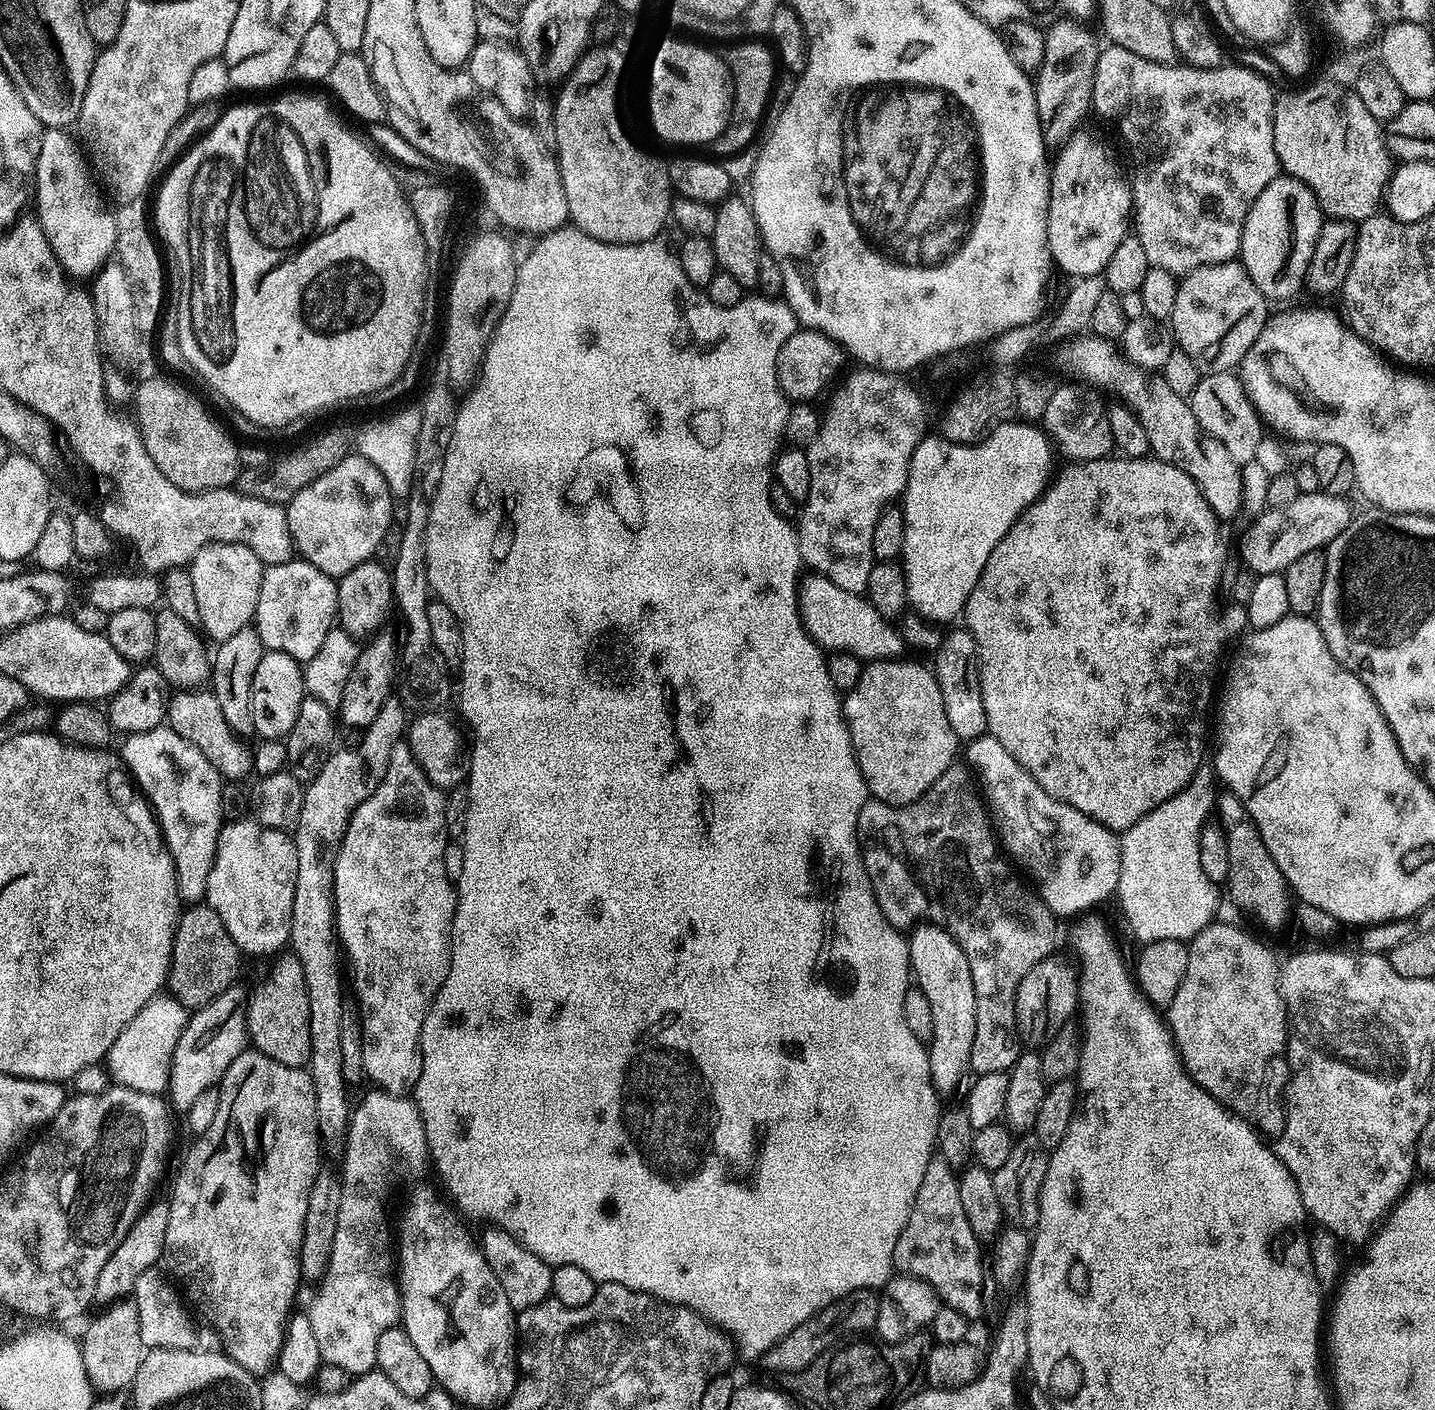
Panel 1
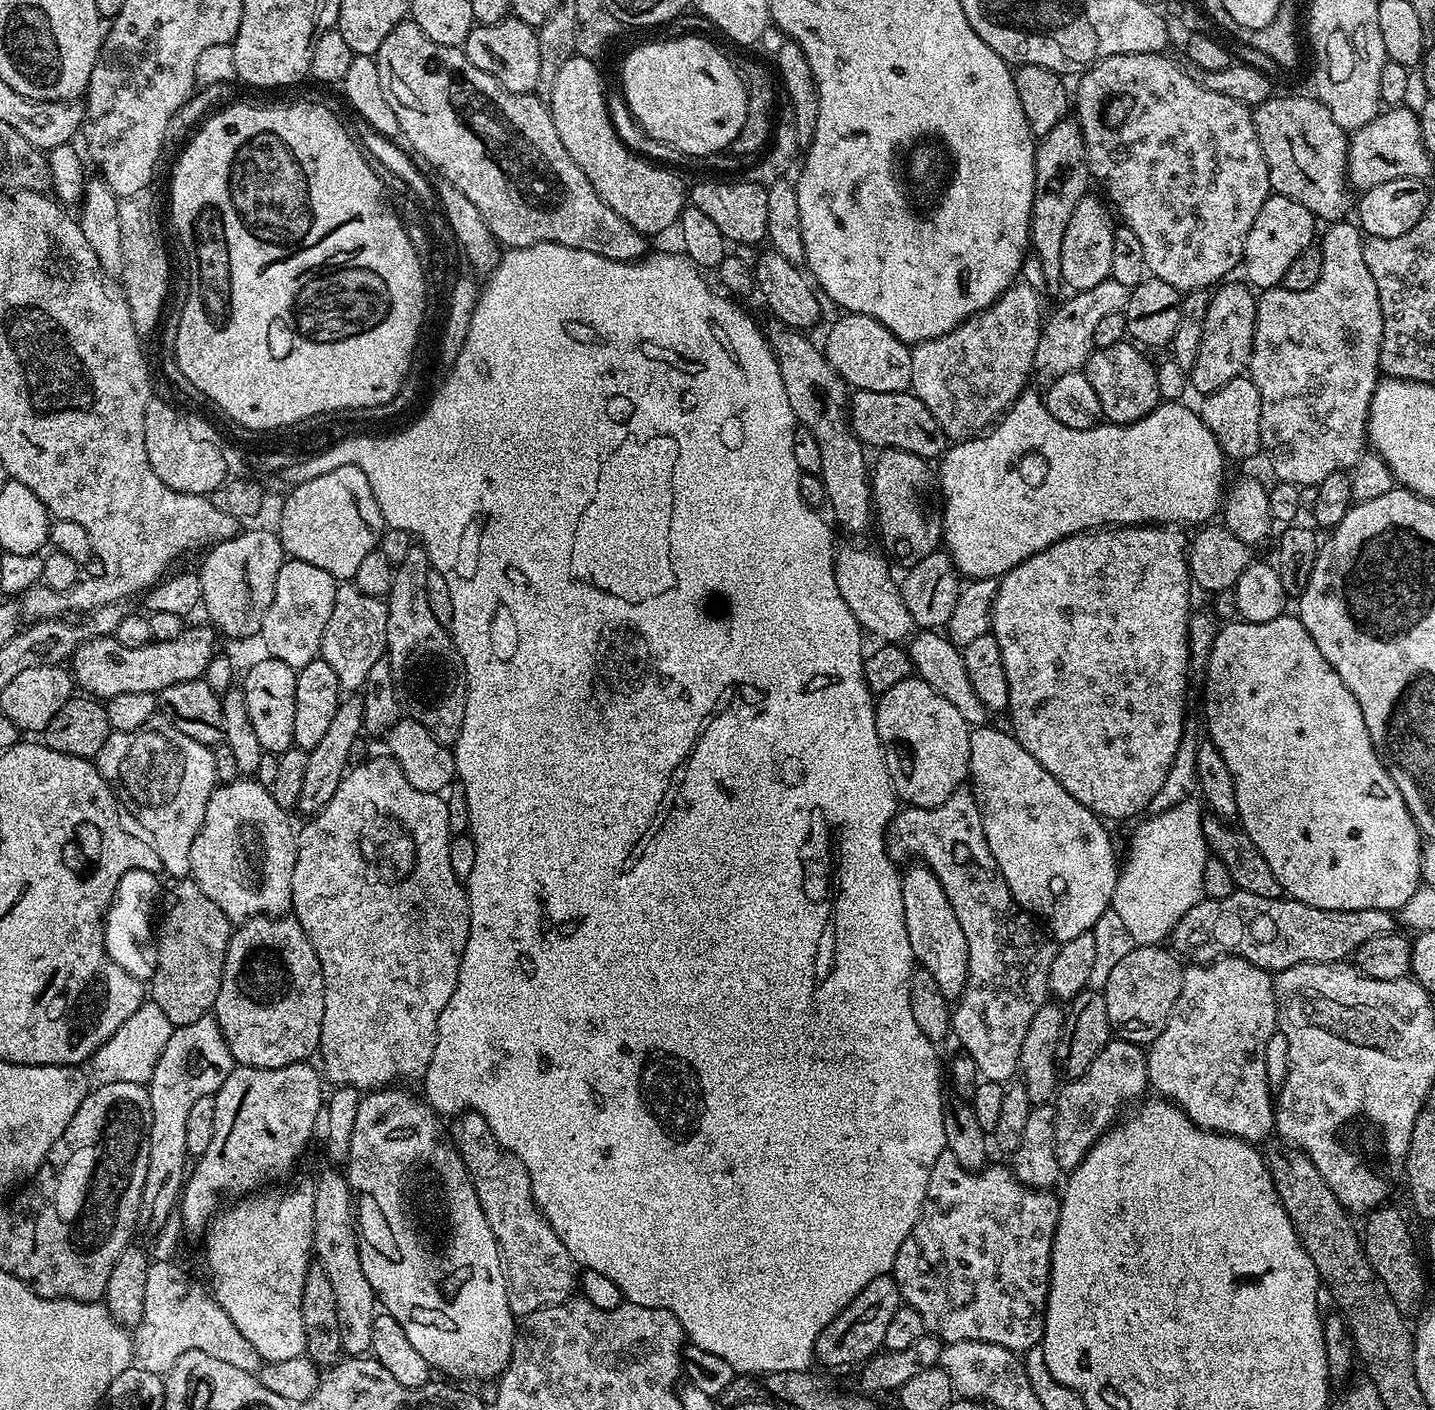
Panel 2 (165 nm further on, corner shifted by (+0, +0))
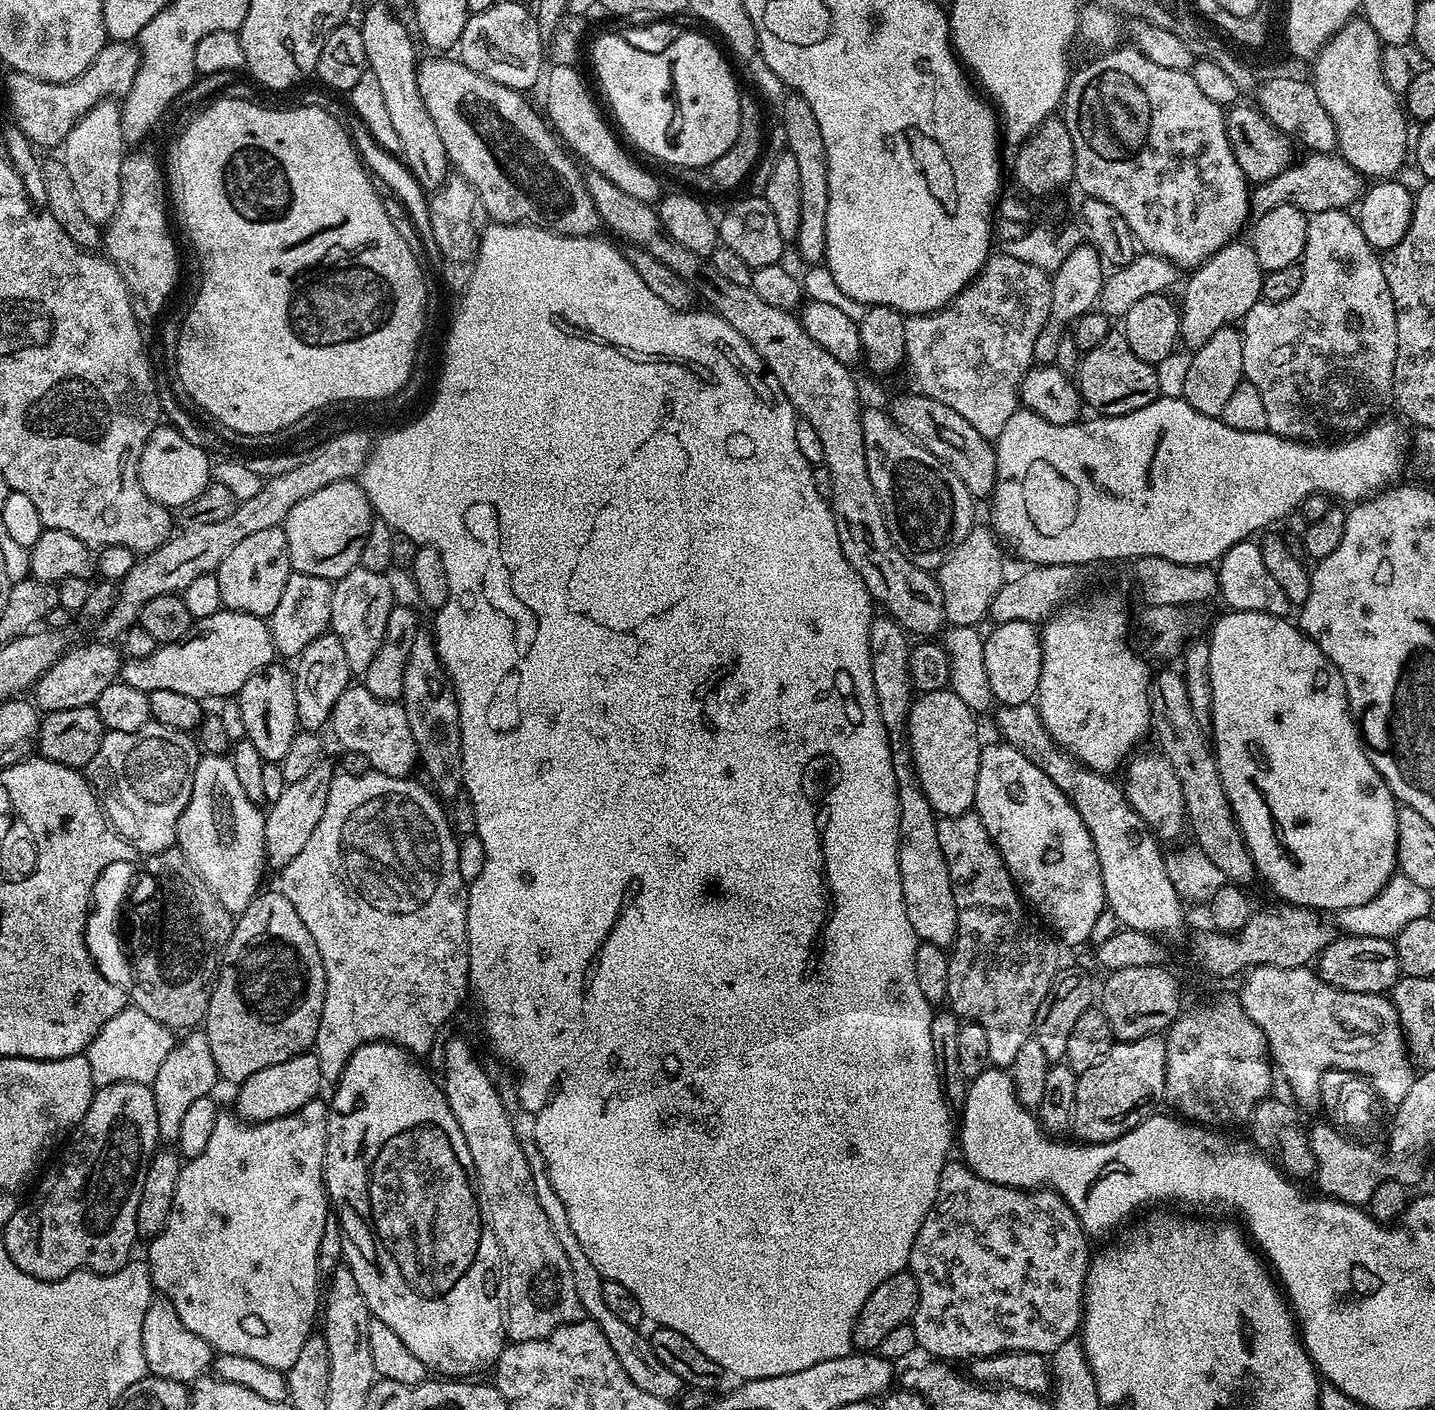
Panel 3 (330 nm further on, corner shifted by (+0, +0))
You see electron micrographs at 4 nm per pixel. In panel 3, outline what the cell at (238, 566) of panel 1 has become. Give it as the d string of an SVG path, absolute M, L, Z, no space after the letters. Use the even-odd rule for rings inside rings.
M283 527L258 530L250 538L242 538L226 558L216 567L218 591L222 594L222 605L229 612L245 612L251 616L267 618L274 614L282 590L291 576L292 563L288 557L288 543Z

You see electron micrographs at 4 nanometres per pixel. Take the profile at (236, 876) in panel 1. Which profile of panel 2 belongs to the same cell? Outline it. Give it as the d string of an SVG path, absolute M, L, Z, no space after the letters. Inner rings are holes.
M241 778L221 783L212 792L206 814L194 846L190 850L191 879L228 915L233 922L251 920L253 916L278 916L292 906L292 879L296 861L297 833L288 825L289 813L274 802L271 791L257 784L255 779Z

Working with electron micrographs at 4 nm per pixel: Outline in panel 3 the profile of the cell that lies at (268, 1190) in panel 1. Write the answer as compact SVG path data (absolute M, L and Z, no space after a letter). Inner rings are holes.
M309 1050L286 1062L278 1062L278 1066L266 1066L266 1070L258 1070L258 1074L250 1074L250 1078L246 1078L235 1089L236 1108L234 1107L234 1112L241 1120L254 1124L289 1116L292 1112L299 1112L302 1106L306 1106L306 1102L317 1099L321 1095L320 1087L322 1087L322 1081L318 1070L318 1058L315 1051Z

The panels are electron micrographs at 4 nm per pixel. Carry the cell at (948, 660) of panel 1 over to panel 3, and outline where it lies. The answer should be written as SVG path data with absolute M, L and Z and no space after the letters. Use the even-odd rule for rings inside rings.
M1015 620L996 624L993 629L984 636L986 678L990 682L993 701L1006 708L1033 703L1042 672L1042 646L1037 625L1027 620Z

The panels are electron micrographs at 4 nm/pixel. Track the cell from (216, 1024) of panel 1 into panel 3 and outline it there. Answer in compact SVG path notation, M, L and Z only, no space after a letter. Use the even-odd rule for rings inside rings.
M192 1030L187 1033L185 1040L177 1039L173 1043L170 1054L162 1061L158 1069L158 1078L151 1084L154 1094L154 1106L158 1110L158 1130L160 1140L174 1142L178 1138L178 1129L182 1127L182 1118L186 1109L197 1098L212 1096L212 1087L218 1084L214 1058L210 1054L210 1042L202 1030Z

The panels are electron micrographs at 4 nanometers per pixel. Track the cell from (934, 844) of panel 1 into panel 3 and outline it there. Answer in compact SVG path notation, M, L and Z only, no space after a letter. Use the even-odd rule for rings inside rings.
M975 811L964 812L960 816L945 816L937 819L936 825L938 846L942 846L942 854L948 863L954 906L958 914L956 943L952 945L948 957L950 982L946 1004L961 1021L977 1024L982 1026L982 1030L986 1030L990 1065L1008 1070L1011 1069L1018 1050L1022 1050L1022 1045L1033 1039L1038 1010L1058 979L1056 967L1060 964L1061 949L1039 923L1032 924L1031 915L1028 917L1024 913L1025 905L1013 878Z

